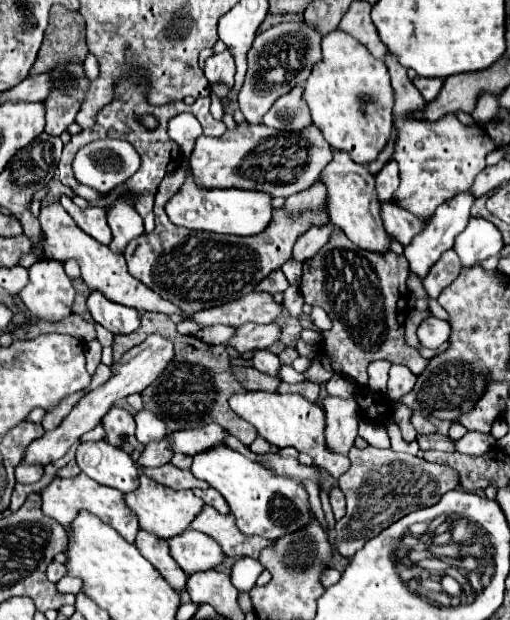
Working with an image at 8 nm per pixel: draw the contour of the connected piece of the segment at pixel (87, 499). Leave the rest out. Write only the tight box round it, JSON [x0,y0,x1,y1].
[39,473,139,541]

